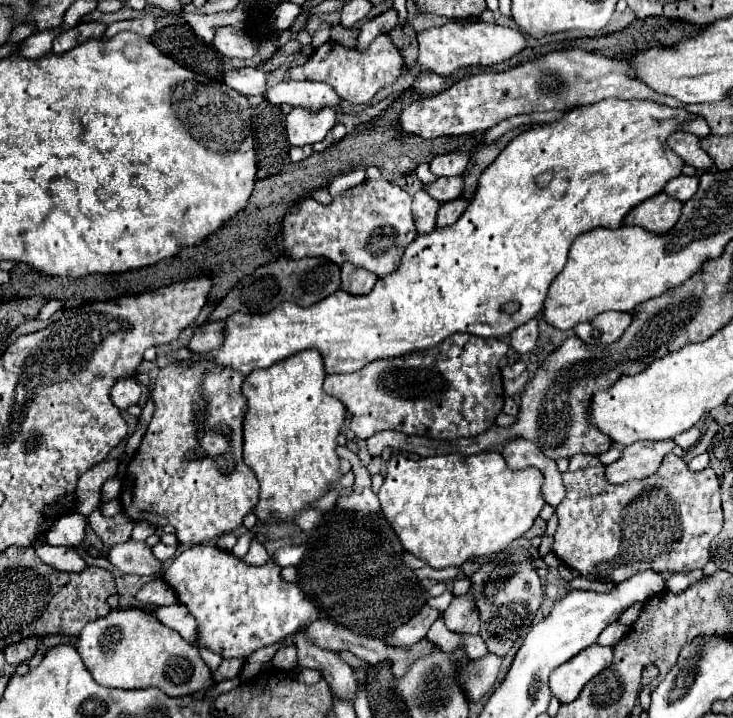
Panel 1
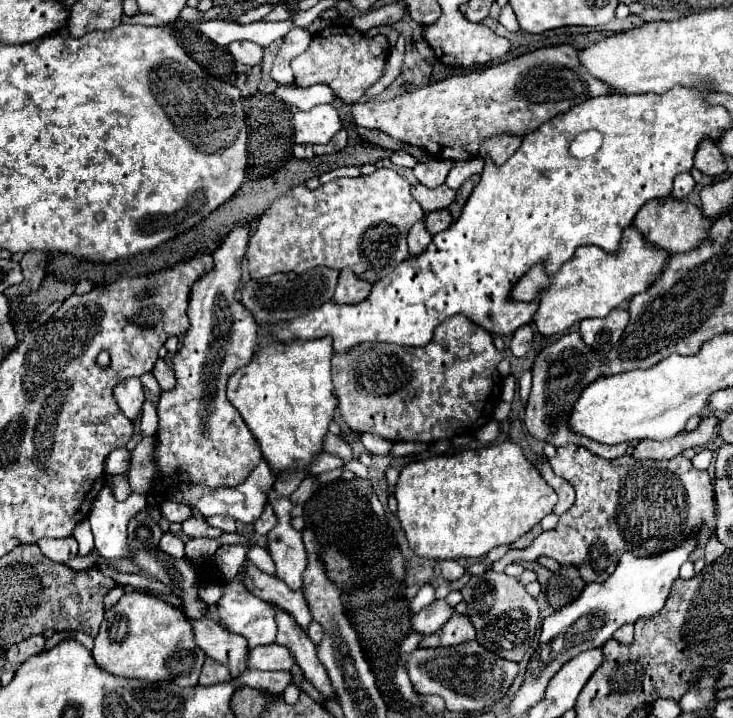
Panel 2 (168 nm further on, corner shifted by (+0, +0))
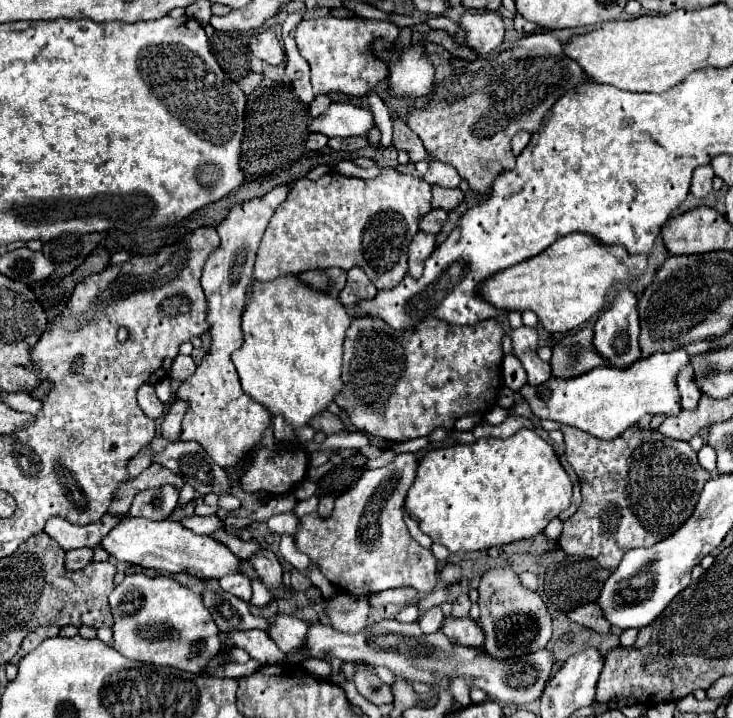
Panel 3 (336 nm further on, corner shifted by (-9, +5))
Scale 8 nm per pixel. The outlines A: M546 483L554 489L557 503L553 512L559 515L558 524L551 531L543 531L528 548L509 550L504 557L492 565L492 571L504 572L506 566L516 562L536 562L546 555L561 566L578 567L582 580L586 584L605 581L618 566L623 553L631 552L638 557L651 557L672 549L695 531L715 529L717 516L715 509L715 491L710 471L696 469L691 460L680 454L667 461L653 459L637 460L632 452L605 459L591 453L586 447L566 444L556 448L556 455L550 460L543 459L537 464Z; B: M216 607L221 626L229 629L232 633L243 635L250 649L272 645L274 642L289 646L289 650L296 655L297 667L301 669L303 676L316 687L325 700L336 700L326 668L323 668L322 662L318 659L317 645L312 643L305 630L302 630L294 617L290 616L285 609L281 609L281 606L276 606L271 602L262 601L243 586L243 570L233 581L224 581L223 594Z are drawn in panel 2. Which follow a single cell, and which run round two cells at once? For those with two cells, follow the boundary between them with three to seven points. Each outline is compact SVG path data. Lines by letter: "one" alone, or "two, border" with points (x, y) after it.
A: two, border (549, 460), (551, 470), (561, 476), (575, 492), (573, 503), (559, 516)
B: two, border (272, 604), (271, 607), (274, 611), (275, 623), (277, 625), (277, 641)

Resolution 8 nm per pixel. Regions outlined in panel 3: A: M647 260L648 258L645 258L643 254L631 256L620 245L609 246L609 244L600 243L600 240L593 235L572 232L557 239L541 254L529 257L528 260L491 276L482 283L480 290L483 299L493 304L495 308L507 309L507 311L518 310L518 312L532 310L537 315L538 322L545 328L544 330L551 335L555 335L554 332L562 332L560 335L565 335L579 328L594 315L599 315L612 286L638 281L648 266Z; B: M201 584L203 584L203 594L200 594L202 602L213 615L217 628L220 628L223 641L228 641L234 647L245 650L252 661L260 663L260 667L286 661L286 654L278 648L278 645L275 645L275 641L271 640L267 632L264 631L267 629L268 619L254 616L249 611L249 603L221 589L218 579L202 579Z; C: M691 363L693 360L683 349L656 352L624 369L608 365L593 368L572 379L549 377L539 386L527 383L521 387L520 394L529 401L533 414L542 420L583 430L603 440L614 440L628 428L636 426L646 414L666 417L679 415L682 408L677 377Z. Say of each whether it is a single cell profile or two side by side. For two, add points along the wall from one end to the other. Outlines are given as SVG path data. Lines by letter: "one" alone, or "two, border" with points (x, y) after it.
A: one
B: two, border (263, 631), (259, 628), (235, 629), (233, 631), (224, 631), (221, 634)
C: one

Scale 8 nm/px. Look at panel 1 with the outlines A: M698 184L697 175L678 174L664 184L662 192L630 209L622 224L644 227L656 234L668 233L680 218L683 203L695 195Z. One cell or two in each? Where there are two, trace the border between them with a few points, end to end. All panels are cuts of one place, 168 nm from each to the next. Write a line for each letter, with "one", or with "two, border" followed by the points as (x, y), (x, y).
A: two, border (662, 190), (679, 200), (682, 204)

